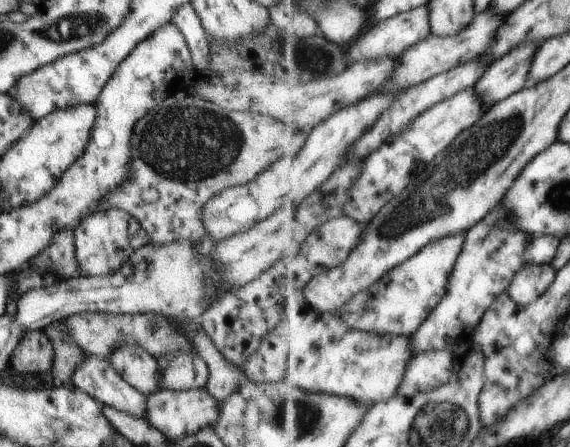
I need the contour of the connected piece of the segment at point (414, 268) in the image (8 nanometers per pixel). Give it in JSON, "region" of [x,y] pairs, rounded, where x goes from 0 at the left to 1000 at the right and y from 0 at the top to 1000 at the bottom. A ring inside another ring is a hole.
{"region":[[[818,521],[781,530],[781,539],[760,537],[728,573],[675,613],[651,644],[626,655],[609,682],[596,687],[595,709],[602,709],[611,734],[621,738],[721,754],[781,664],[816,541]]]}

